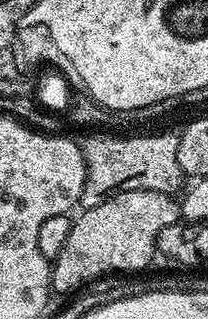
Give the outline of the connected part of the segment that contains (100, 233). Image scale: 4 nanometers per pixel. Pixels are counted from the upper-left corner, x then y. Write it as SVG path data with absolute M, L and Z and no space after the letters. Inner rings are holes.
M131 189L130 191L120 191L115 195L109 196L108 199L105 199L99 205L95 205L94 207L86 207L80 213L81 216L76 216L73 219L73 228L71 229L71 233L67 237L67 242L63 244L63 253L59 253L59 257L55 260L52 260L51 263L51 287L54 292L57 291L61 295L65 295L68 291L76 292L78 289L76 287L81 287L84 283L89 283L92 279L99 280L102 277L105 277L110 272L110 268L116 267L132 267L133 270L136 267L141 266L146 260L149 260L149 254L152 251L153 239L154 235L157 235L157 231L160 231L161 227L165 226L166 223L172 223L174 215L177 215L181 207L179 206L178 200L171 195L164 195L163 193L148 191L147 189Z

